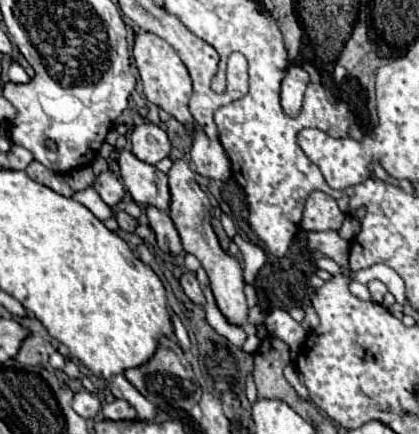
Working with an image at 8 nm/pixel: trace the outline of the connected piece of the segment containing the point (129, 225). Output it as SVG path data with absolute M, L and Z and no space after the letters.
M117 210L115 218L117 218L117 224L123 232L133 232L135 226L137 226L137 220L133 216L129 216L127 212L123 212L123 210Z

